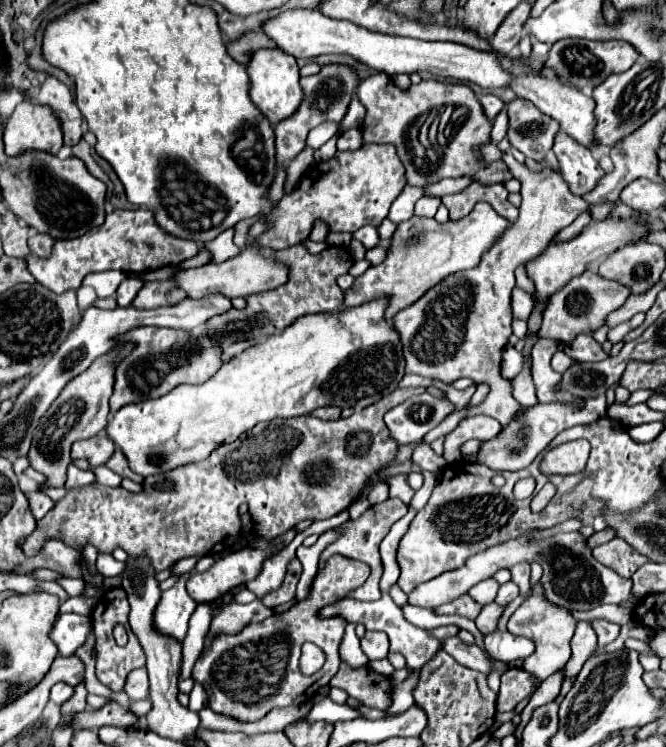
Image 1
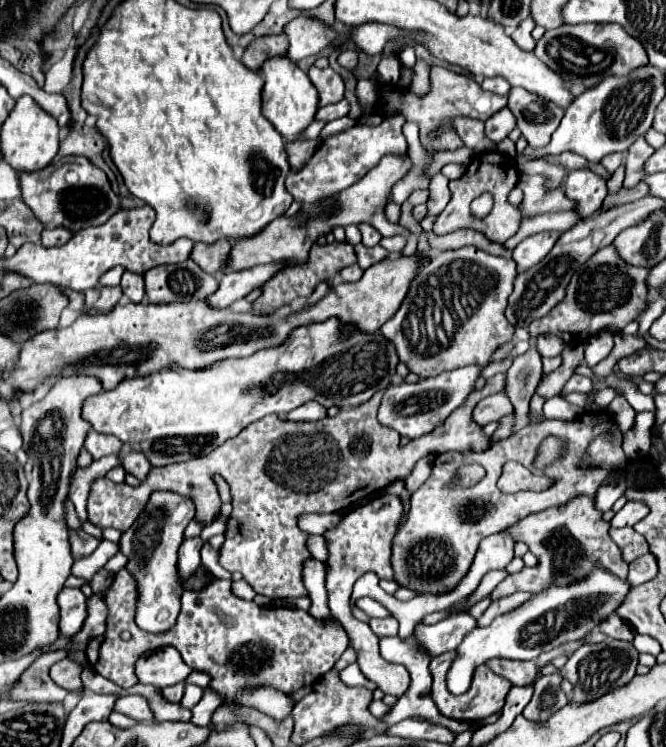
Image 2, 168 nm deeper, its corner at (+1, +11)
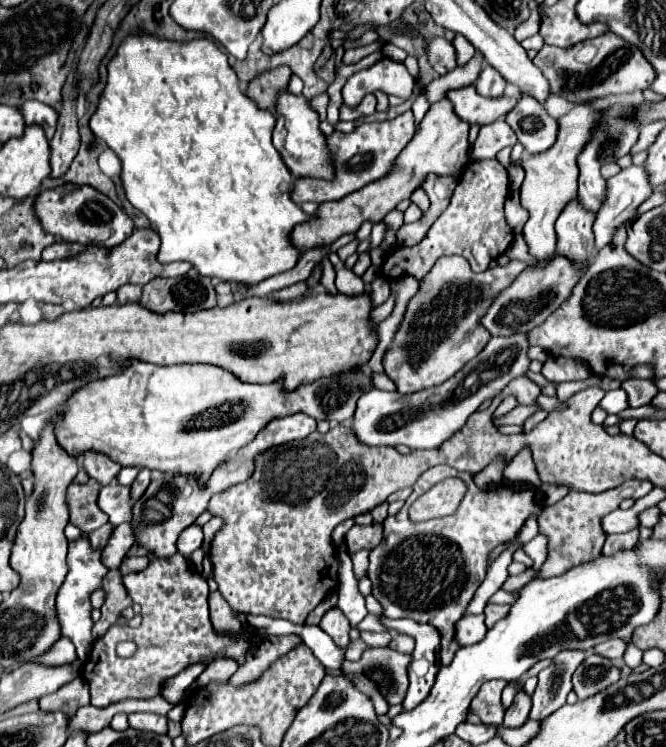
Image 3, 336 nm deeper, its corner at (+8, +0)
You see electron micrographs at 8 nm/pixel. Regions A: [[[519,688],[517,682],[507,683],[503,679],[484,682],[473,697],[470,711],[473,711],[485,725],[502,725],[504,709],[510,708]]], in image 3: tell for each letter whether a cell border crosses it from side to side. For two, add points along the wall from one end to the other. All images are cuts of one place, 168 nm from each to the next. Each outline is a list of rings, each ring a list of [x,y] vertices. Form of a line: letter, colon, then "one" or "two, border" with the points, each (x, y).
A: two, border (507, 683), (501, 690), (501, 702), (504, 708)

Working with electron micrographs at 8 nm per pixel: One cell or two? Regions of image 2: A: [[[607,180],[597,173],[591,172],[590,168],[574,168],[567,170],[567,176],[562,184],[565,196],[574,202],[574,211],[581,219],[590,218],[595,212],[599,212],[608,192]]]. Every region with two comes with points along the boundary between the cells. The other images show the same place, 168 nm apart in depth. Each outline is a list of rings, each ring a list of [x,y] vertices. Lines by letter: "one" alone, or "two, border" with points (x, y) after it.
A: one

